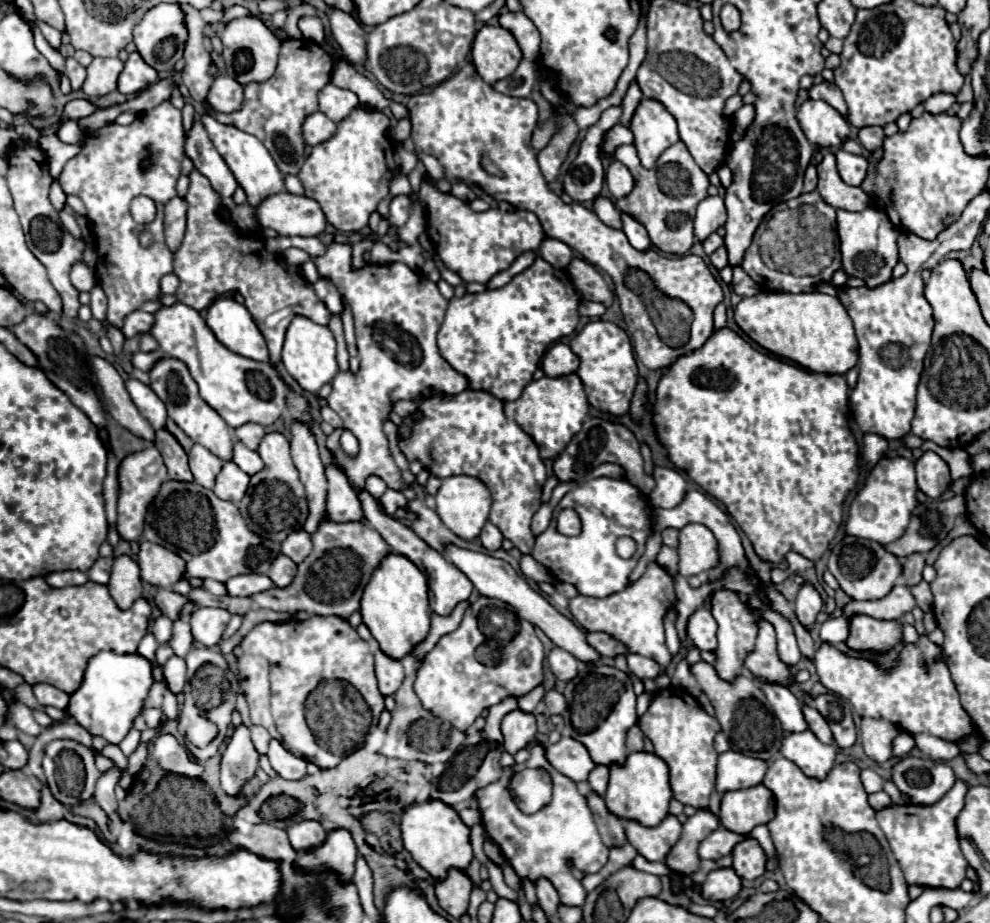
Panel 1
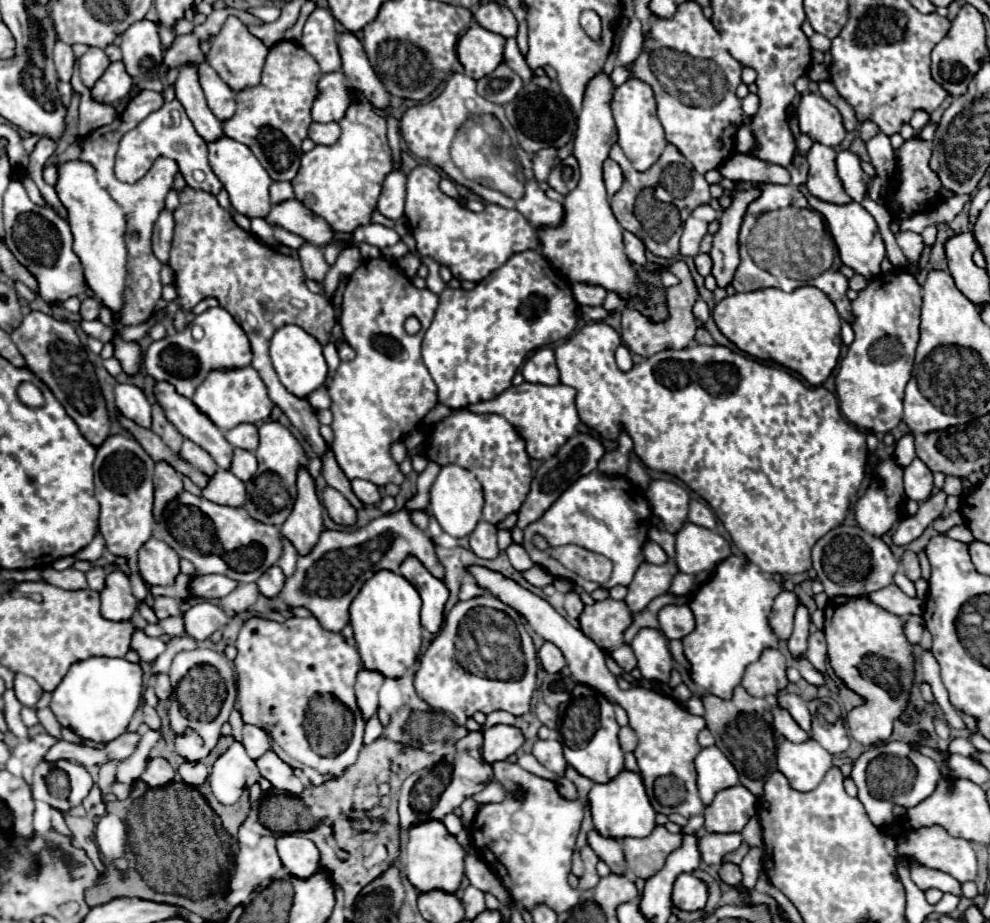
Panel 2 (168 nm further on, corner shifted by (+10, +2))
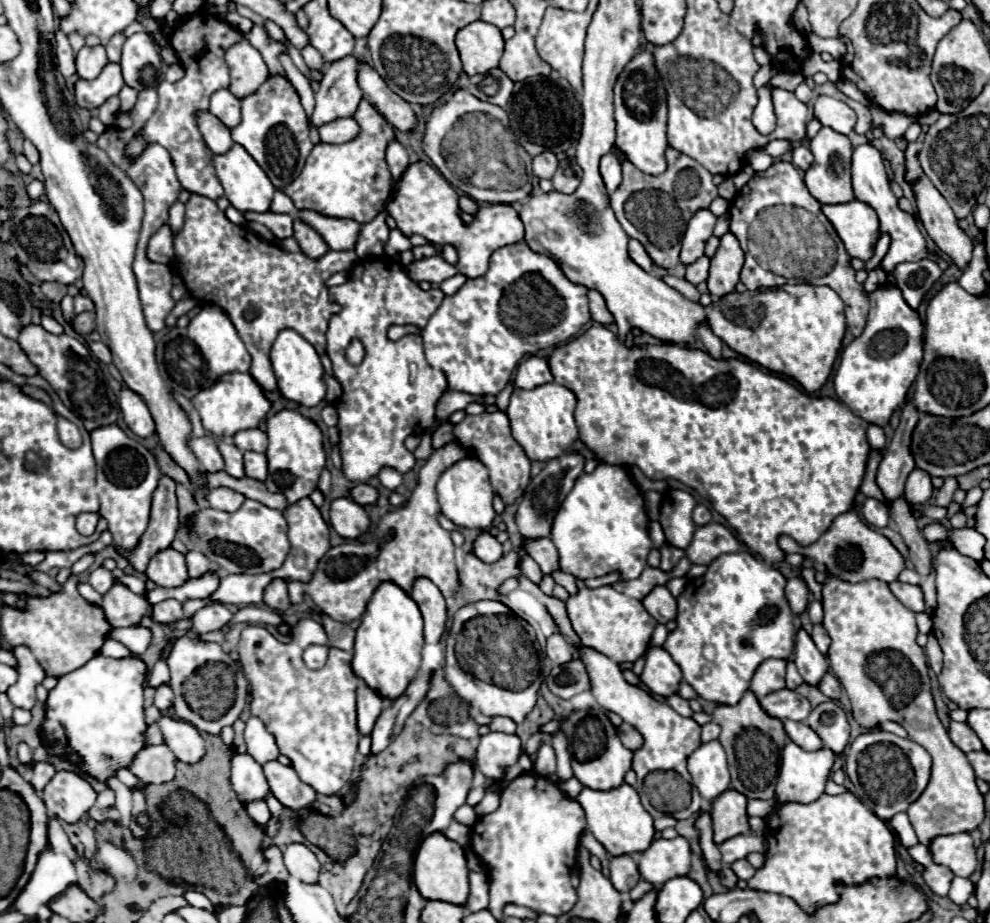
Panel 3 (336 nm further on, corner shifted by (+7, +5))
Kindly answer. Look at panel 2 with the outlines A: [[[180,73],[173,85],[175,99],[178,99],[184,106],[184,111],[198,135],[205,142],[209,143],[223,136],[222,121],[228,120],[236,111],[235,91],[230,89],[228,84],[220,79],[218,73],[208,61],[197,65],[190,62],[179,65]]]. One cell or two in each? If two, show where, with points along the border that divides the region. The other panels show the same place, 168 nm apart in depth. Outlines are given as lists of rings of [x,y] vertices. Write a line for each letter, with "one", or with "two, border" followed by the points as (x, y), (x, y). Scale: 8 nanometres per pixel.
A: two, border (199, 65), (199, 84), (205, 100), (209, 109), (221, 121)

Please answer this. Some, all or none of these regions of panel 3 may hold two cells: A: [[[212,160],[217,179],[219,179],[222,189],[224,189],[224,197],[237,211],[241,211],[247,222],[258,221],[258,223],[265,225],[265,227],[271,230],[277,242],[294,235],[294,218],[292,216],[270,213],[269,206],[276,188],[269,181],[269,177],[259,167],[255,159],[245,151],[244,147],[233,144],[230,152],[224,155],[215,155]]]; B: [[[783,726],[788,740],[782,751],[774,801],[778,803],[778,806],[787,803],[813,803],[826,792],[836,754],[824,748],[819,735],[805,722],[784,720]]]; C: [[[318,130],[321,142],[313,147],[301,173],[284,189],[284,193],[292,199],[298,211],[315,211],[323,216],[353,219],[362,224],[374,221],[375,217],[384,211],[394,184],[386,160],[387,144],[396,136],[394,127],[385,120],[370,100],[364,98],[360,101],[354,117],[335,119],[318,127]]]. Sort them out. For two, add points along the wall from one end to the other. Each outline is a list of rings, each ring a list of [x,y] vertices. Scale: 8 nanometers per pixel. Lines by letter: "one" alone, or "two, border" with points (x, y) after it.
A: two, border (268, 211), (255, 213), (252, 210), (247, 210), (242, 213)
B: two, border (788, 740), (792, 740), (804, 750), (813, 751), (823, 748)
C: two, border (354, 117), (359, 130), (353, 138), (341, 143), (321, 142)

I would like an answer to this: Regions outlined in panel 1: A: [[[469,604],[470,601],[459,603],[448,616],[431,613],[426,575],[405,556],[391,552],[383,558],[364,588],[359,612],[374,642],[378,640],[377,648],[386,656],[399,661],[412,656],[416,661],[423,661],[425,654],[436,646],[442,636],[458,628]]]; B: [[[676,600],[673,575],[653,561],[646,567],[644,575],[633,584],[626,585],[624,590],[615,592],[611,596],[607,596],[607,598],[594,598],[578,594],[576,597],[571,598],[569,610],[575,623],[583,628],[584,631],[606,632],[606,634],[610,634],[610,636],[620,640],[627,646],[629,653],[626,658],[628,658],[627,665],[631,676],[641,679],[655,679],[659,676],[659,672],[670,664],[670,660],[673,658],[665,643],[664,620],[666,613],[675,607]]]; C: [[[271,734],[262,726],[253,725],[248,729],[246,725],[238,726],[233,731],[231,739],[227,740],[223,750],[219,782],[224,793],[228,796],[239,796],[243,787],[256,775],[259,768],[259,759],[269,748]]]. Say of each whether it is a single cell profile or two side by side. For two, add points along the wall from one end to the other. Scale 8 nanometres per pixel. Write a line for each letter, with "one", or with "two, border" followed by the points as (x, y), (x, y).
A: two, border (431, 613), (428, 633), (413, 649), (411, 655)
B: two, border (629, 653), (633, 652), (649, 657), (663, 667)
C: two, border (249, 729), (253, 747), (261, 754)

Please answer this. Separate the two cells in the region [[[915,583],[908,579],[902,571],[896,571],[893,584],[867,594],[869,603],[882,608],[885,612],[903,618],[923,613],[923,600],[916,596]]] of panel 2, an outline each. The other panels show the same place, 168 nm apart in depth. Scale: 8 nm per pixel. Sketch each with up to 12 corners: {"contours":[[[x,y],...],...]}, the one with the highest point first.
{"contours":[[[896,571],[893,583],[910,598],[916,598],[915,583],[902,571]],[[896,583],[867,594],[869,603],[903,618],[923,613],[923,600]]]}

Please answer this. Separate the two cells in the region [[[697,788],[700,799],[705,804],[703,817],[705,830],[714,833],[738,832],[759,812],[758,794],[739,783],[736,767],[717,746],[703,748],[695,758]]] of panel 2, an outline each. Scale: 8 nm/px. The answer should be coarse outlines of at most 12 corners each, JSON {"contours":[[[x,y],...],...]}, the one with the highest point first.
{"contours":[[[717,746],[695,758],[697,788],[710,805],[739,784],[736,767]],[[738,784],[705,805],[705,830],[738,832],[759,812],[758,794]]]}

